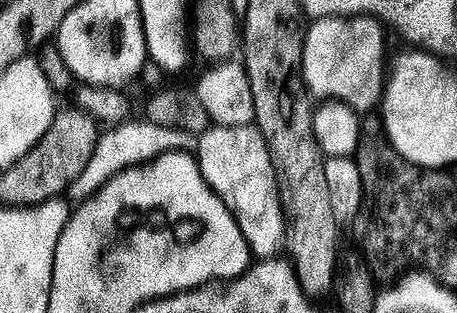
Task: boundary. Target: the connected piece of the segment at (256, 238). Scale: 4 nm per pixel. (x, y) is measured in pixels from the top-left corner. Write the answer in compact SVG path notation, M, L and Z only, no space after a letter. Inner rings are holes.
M211 125L198 136L195 158L203 179L236 219L250 254L258 260L276 258L285 243L285 215L277 198L277 183L264 139L248 139L249 127Z

